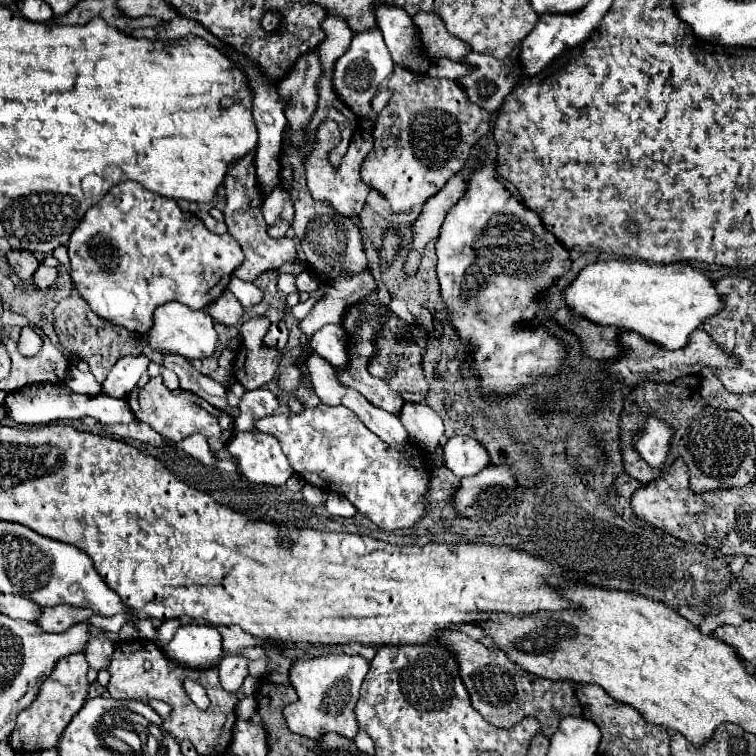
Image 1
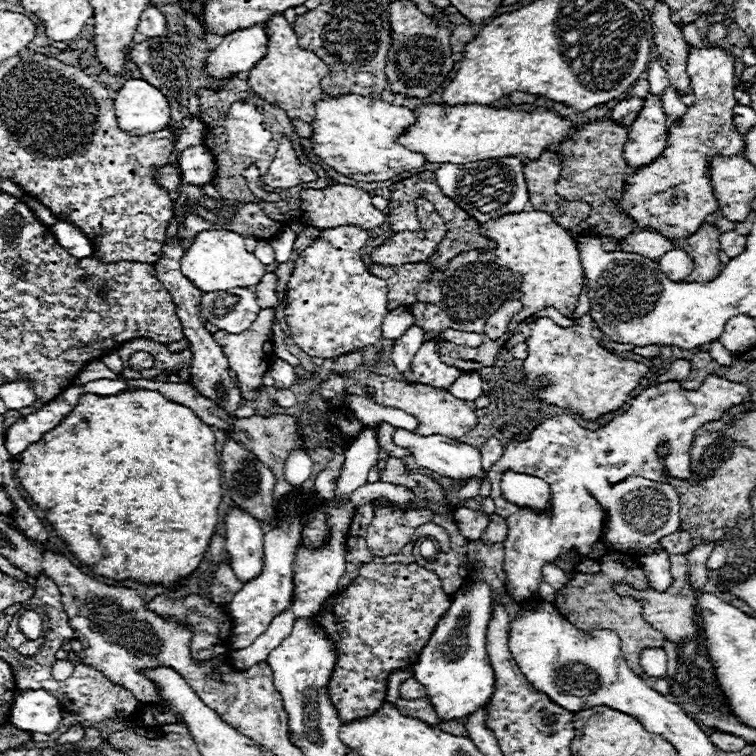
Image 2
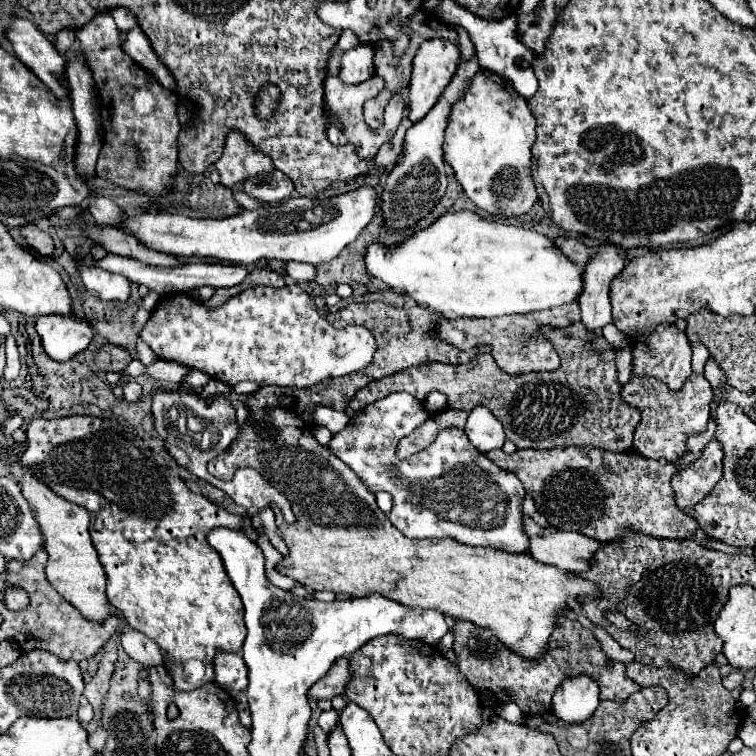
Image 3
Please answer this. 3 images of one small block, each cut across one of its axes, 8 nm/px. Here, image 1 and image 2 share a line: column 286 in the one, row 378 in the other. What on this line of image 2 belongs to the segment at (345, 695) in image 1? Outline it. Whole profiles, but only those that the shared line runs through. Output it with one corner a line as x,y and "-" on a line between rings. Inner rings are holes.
708,374
698,390
684,390
678,380
660,382
642,390
624,414
616,416
598,430
586,430
578,426
576,420
562,414
542,420
524,442
514,438
504,442
504,454
488,470
488,480
492,484
490,496
496,502
496,512
506,518
508,526
504,540
504,570
508,574
510,600
518,606
540,600
542,568
546,564
554,564
558,558
568,556
572,550
590,554
592,544
602,538
604,514
596,502
590,502
590,494
584,488
584,476
590,470
614,484
628,476
642,476
662,482
664,472
678,480
690,478
690,446
696,430
706,422
718,420
730,406
746,404
746,392
746,386
716,374
-
662,442
670,446
670,452
664,458
660,458
656,452
-
506,470
532,474
548,482
552,488
552,516
522,510
504,502
500,494
500,476

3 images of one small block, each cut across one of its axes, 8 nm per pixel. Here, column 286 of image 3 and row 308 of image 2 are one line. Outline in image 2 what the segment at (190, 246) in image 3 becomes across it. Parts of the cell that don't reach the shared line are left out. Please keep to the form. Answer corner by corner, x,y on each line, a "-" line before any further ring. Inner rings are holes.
224,290
218,294
204,294
200,300
200,316
220,330
230,334
240,334
252,326
260,312
256,300
250,300
248,294
232,300
232,290

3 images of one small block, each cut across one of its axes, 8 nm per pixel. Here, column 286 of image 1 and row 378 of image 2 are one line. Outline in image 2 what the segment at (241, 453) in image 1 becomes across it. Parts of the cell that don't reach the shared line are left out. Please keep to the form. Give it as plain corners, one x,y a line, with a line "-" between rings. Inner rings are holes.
466,372
462,374
456,384
452,384
448,388
448,392
452,396
456,396
458,400
470,400
474,402
476,398
482,396
482,382
480,382
480,374
478,372

